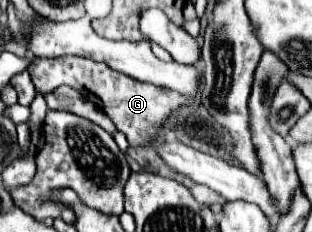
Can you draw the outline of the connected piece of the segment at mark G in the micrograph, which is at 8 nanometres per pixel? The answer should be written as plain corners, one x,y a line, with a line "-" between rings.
66,55
66,57
58,57
58,59
36,59
34,65
30,65
28,73
32,77
36,91
40,91
40,93
54,91
60,85
70,85
80,91
82,89
90,91
92,97
96,97
98,107
104,109
104,113
114,121
116,129
126,135
126,139
132,147
144,147
150,141
154,141
158,137
158,131
162,129
164,121
170,117
170,113
192,101
190,97
184,97
166,87
142,83
128,75
112,71
106,63
96,63
96,61
84,59
84,57
74,57
74,55

